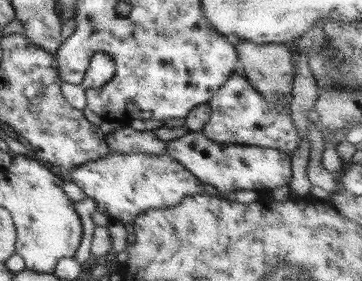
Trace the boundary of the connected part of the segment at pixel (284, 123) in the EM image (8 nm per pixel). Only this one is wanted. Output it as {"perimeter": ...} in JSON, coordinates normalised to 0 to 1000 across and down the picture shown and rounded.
{"perimeter":[[[657,260],[635,263],[630,288],[591,327],[591,345],[572,367],[583,388],[583,406],[569,445],[555,470],[586,502],[613,505],[627,512],[669,512],[671,520],[718,520],[749,523],[782,537],[807,559],[807,548],[823,530],[831,505],[831,480],[820,452],[812,445],[804,420],[804,388],[798,381],[757,381],[751,367],[740,367],[729,342],[718,338],[677,270],[663,270]]]}

